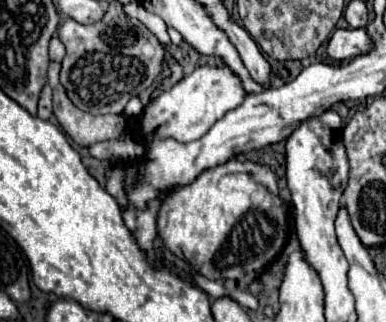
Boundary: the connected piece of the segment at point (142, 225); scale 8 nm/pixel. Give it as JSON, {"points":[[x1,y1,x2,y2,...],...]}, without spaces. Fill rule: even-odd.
{"points":[[159,193,153,201,147,203,145,209,137,209,137,207,125,207,123,209,123,221,125,221,125,225,137,237,141,249,147,251,149,259,155,257,155,253,153,253,153,239,157,235,155,219,157,219,157,211,159,211,159,205,161,205,163,197,165,197,165,193]]}

